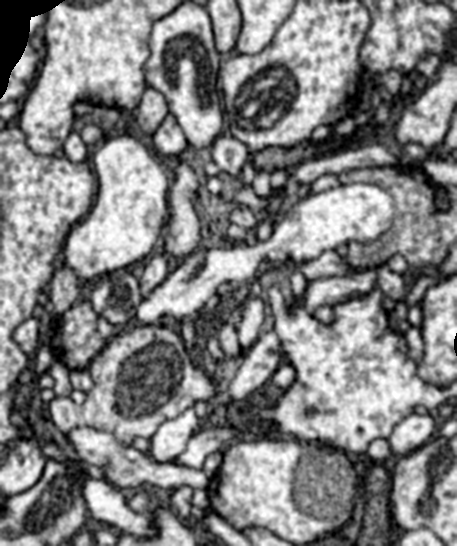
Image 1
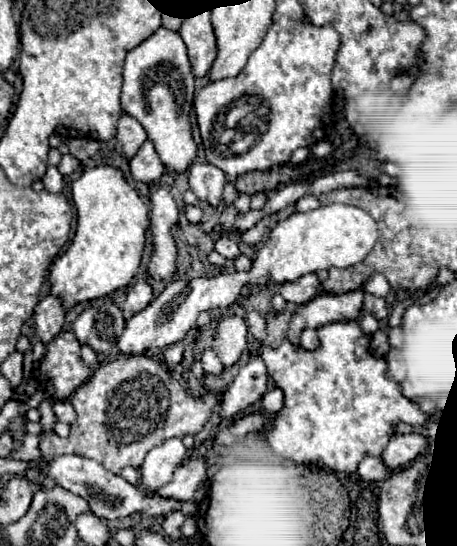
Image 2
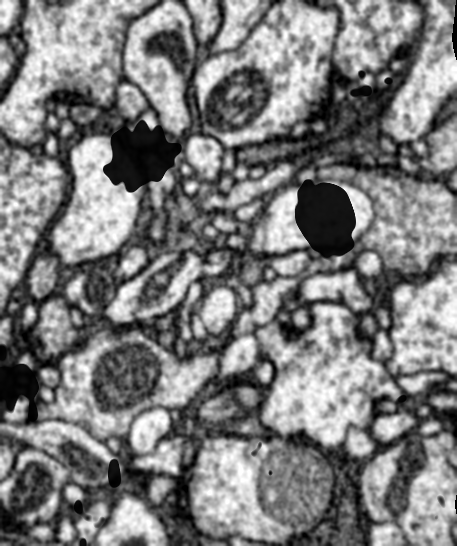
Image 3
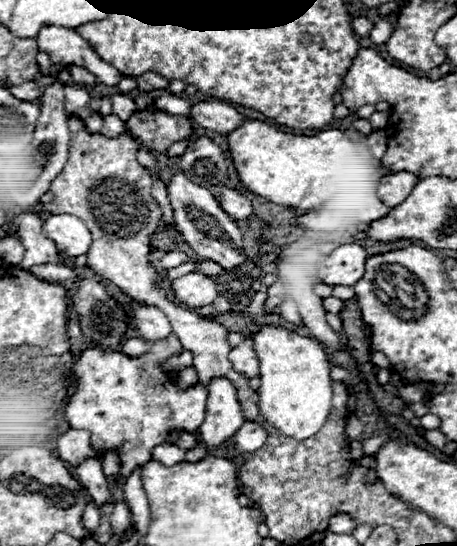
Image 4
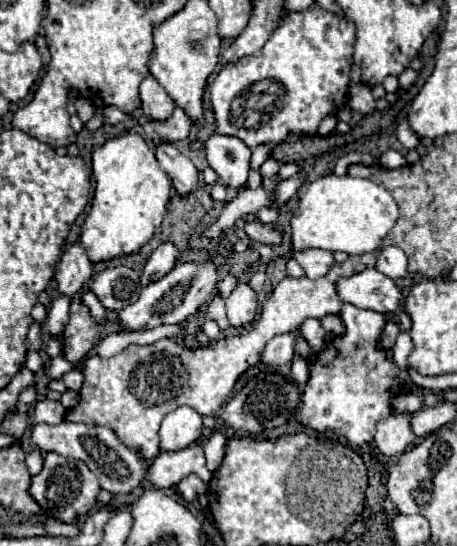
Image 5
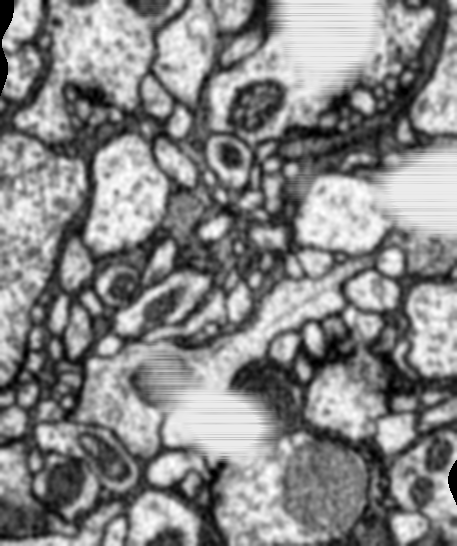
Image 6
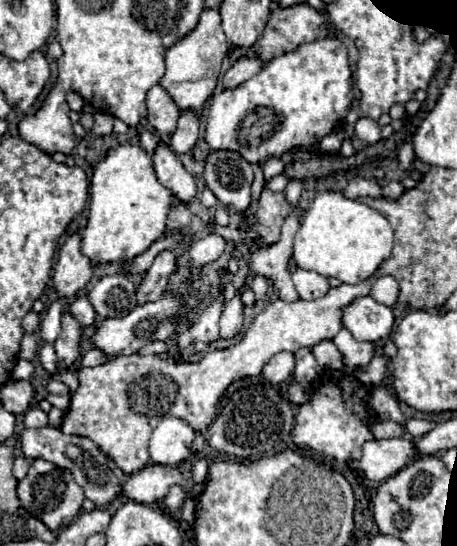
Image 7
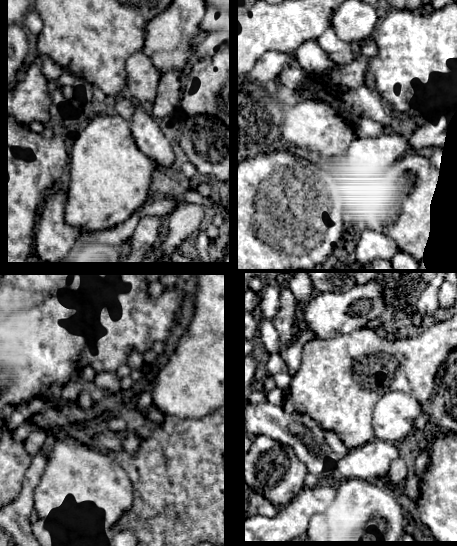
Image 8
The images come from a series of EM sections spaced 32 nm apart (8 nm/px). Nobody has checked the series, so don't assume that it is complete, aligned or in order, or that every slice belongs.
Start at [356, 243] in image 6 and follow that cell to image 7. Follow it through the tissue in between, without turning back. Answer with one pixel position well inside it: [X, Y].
[340, 238]

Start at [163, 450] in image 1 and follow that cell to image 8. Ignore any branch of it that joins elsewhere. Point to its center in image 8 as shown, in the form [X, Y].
[395, 414]

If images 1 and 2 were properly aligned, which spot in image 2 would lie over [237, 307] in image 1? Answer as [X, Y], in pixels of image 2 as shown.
[220, 333]

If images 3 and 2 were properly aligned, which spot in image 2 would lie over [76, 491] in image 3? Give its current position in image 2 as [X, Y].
[93, 525]

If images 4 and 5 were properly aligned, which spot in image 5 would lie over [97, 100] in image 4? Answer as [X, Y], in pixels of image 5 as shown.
[47, 392]

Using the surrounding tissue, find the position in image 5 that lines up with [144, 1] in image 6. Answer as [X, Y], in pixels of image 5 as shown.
[144, 1]

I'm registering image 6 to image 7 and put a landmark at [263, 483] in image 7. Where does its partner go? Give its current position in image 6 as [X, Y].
[279, 462]

